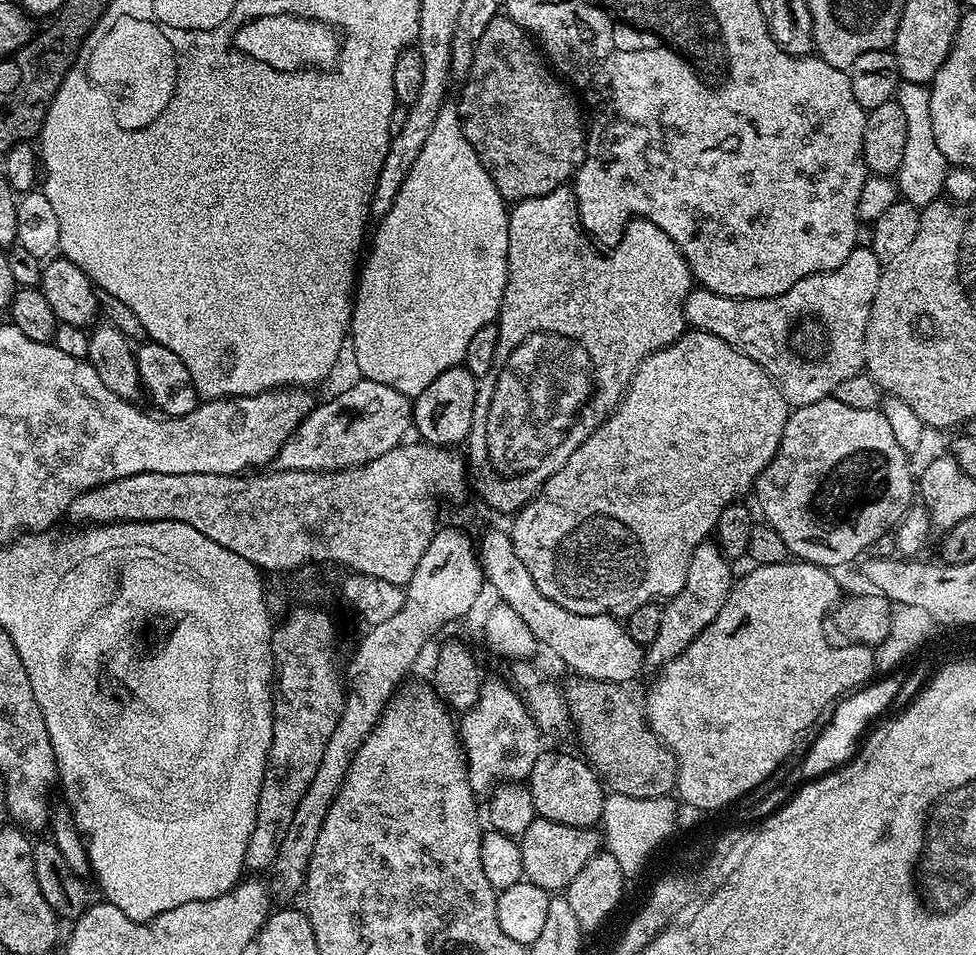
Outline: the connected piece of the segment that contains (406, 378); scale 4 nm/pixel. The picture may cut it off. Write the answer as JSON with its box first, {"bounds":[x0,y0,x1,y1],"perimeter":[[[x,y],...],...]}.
{"bounds":[350,106,509,398],"perimeter":[[[445,106],[434,118],[434,126],[422,142],[422,150],[410,166],[410,174],[406,174],[406,182],[402,182],[402,190],[398,190],[398,198],[394,198],[394,206],[386,215],[379,219],[380,226],[376,230],[376,237],[372,240],[372,253],[368,261],[363,261],[358,272],[358,283],[354,289],[352,301],[352,323],[350,325],[350,352],[356,355],[356,364],[360,367],[359,375],[366,380],[380,382],[383,386],[393,387],[409,398],[415,398],[442,374],[442,370],[463,365],[466,346],[470,346],[470,338],[478,334],[487,324],[493,323],[500,315],[502,298],[508,281],[508,213],[509,205],[506,203],[500,191],[494,186],[490,174],[482,166],[474,146],[466,138],[466,134],[460,125],[460,113],[455,107]]]}

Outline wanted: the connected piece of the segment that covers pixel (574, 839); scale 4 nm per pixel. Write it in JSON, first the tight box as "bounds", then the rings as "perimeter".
{"bounds":[518,816,602,894],"perimeter":[[[537,816],[518,838],[522,854],[524,879],[534,886],[542,886],[550,894],[563,893],[574,882],[578,870],[590,862],[590,858],[601,851],[602,836],[599,831],[574,826],[562,826],[562,822],[550,822]]]}

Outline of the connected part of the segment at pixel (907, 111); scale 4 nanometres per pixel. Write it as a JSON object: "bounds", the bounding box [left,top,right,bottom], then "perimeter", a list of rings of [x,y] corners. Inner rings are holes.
{"bounds":[894,81,948,208],"perimeter":[[[903,81],[894,97],[906,117],[906,145],[902,166],[896,175],[897,191],[904,200],[919,208],[941,197],[948,171],[947,160],[934,141],[928,89],[927,85]]]}

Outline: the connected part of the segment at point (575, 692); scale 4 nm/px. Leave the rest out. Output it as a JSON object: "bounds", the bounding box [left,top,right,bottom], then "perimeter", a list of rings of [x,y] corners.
{"bounds":[566,678,676,799],"perimeter":[[[583,678],[575,682],[572,689],[567,689],[566,697],[571,723],[576,723],[576,736],[584,747],[583,759],[596,769],[613,793],[648,799],[667,797],[672,788],[670,770],[676,767],[676,756],[656,737],[638,700],[623,684]]]}

